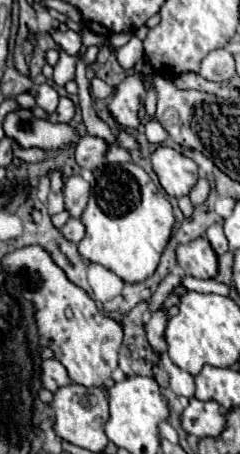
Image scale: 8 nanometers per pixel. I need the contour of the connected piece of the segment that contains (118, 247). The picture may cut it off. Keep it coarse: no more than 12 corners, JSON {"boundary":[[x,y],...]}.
{"boundary":[[135,163],[93,171],[81,257],[151,277],[175,223]]}

